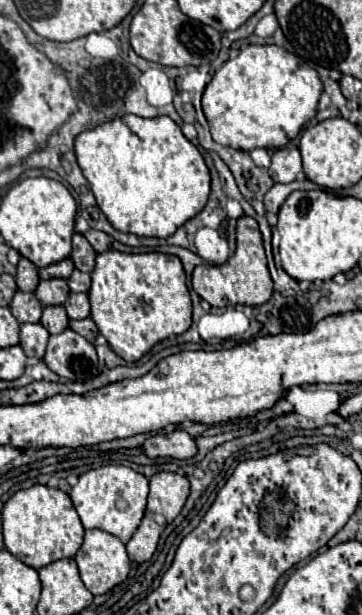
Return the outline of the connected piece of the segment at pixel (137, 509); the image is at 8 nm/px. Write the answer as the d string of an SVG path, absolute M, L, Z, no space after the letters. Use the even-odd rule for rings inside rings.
M106 465L80 475L78 483L70 491L70 499L80 515L84 529L102 529L116 535L122 543L128 543L132 533L142 521L148 497L148 479L124 465Z

